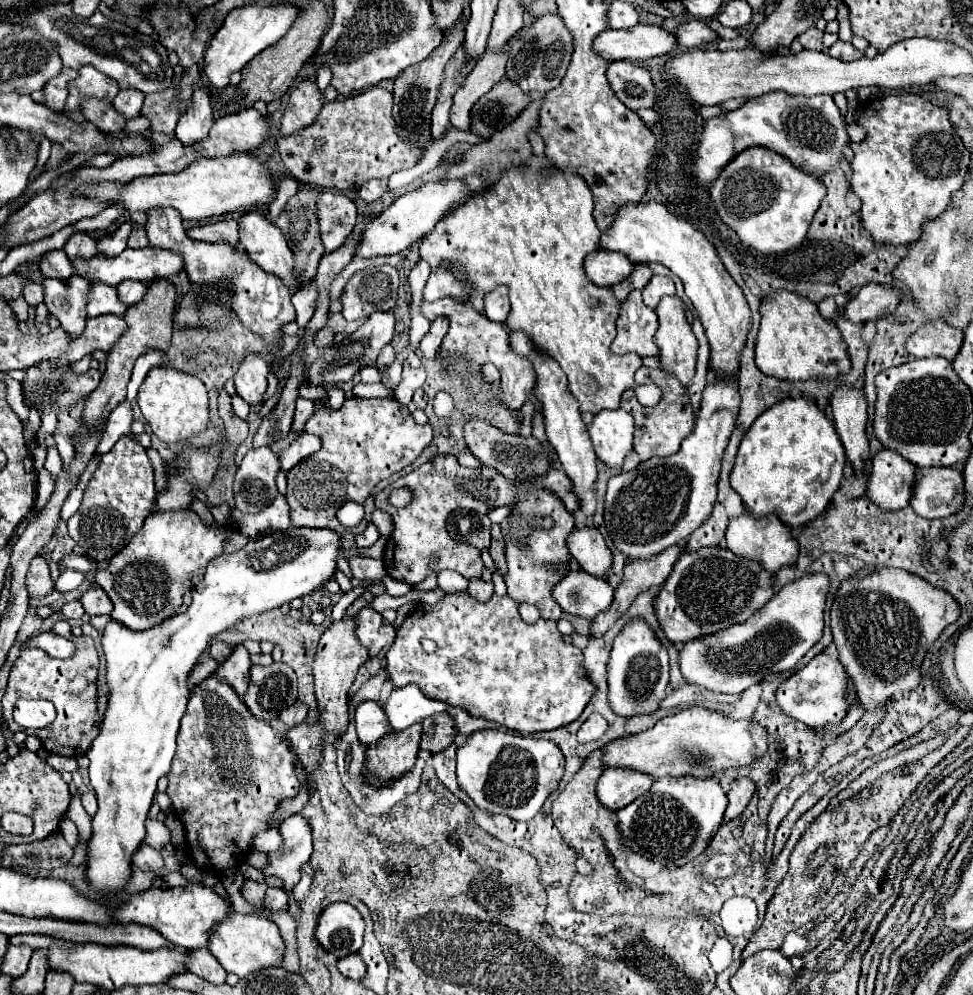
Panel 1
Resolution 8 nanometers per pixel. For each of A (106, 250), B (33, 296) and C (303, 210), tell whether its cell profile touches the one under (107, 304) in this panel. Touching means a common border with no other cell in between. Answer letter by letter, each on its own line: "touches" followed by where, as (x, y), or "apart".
A: apart
B: apart
C: apart

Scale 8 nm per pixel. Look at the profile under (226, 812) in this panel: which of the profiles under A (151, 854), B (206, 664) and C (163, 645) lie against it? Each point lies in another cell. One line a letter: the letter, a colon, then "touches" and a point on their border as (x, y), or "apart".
A: apart
B: touches (203, 679)
C: touches (178, 730)

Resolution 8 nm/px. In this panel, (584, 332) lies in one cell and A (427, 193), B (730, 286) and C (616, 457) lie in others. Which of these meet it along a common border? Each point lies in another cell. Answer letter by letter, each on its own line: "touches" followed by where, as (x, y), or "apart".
A: touches (454, 208)
B: touches (598, 239)
C: touches (606, 409)

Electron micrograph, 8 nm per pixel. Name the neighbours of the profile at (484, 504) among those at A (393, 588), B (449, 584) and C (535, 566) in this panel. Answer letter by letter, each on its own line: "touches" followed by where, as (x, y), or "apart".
A: touches (399, 580)
B: touches (455, 572)
C: touches (516, 498)

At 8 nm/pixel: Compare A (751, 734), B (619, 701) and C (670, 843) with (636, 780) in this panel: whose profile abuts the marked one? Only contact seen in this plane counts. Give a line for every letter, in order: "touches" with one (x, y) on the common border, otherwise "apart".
A: touches (631, 770)
B: apart
C: touches (637, 797)

